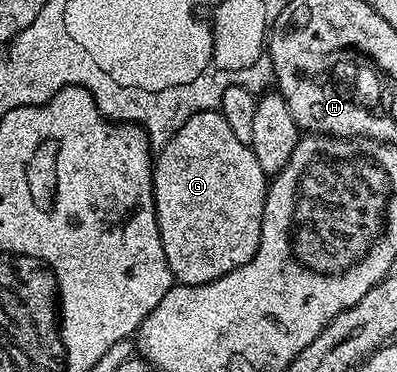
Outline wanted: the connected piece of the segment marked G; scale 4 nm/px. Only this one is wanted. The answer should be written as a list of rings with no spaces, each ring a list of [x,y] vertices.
[[[208,109],[202,113],[191,115],[179,131],[166,145],[156,154],[153,163],[153,198],[155,199],[155,211],[159,223],[159,239],[163,243],[163,255],[167,255],[167,267],[171,267],[174,282],[183,285],[206,285],[239,267],[243,267],[255,255],[261,238],[261,228],[265,218],[265,195],[267,192],[267,175],[263,167],[259,167],[259,159],[255,159],[253,148],[242,143],[231,131],[227,119],[217,109]]]

